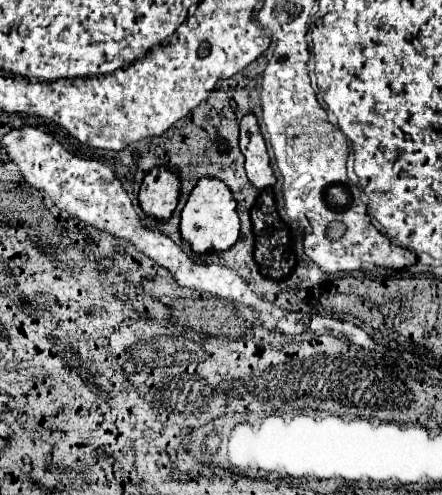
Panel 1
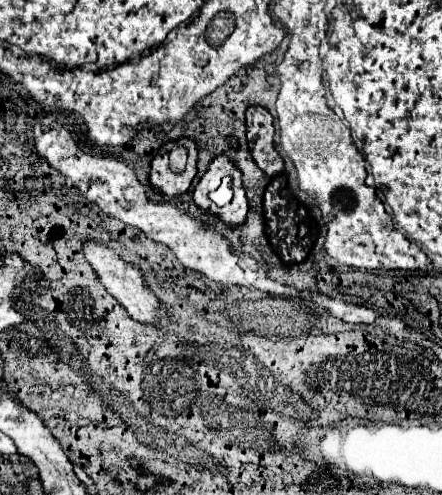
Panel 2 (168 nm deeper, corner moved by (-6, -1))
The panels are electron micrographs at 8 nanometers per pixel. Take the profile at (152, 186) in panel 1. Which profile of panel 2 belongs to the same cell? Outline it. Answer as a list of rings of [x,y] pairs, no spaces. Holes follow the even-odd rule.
[[[182,139],[180,143],[184,143],[190,149],[188,155],[188,163],[184,167],[182,173],[172,173],[168,167],[168,153],[166,151],[158,151],[156,157],[152,159],[152,167],[150,167],[150,183],[156,191],[174,197],[180,193],[186,193],[192,179],[196,177],[196,159],[198,159],[198,149],[196,143],[192,139]]]

